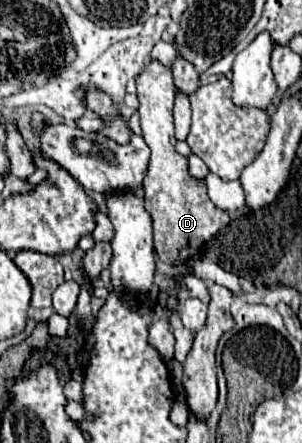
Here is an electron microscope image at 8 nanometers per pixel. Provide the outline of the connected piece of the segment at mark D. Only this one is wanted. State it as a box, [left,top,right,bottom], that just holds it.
[137,60,231,266]

